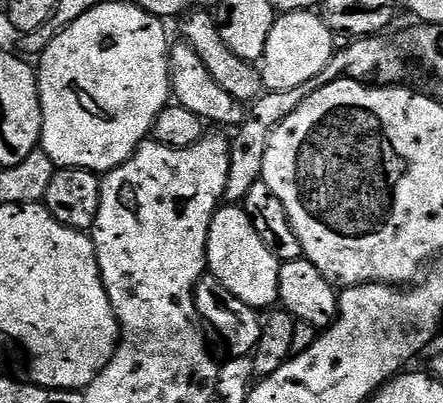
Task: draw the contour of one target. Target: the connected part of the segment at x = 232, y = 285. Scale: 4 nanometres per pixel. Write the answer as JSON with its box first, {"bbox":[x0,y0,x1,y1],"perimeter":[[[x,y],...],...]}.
{"bbox":[207,205,280,309],"perimeter":[[[224,205],[217,209],[210,221],[207,270],[218,281],[222,281],[222,285],[226,285],[226,289],[230,289],[238,301],[257,309],[275,308],[280,297],[280,265],[274,253],[266,249],[266,241],[258,237],[243,206]]]}

